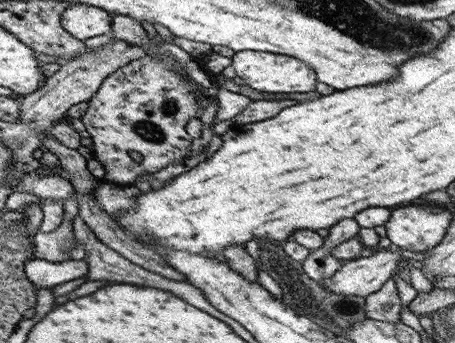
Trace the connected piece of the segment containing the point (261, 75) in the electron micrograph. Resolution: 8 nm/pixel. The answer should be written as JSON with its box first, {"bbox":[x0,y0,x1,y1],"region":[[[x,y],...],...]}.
{"bbox":[230,51,317,95],"region":[[[238,51],[230,57],[235,75],[242,79],[243,85],[259,93],[305,93],[309,95],[317,82],[316,74],[309,67],[287,55],[263,51]]]}

